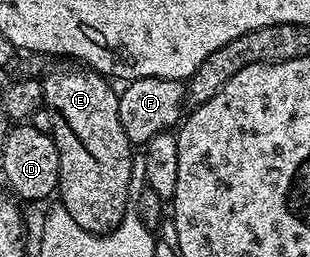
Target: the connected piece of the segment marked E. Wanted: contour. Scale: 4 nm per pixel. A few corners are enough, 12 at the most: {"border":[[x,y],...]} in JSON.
{"border":[[88,67],[41,81],[59,201],[92,233],[131,209],[119,93]]}

